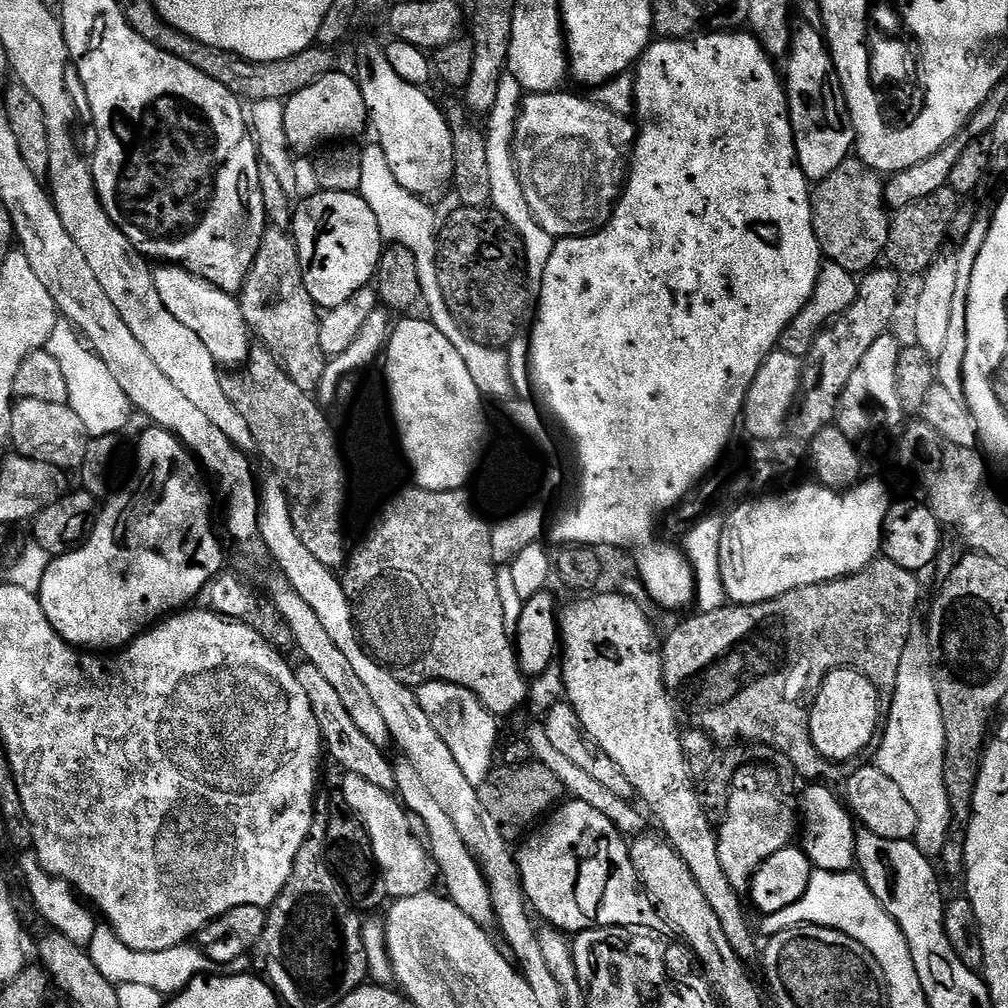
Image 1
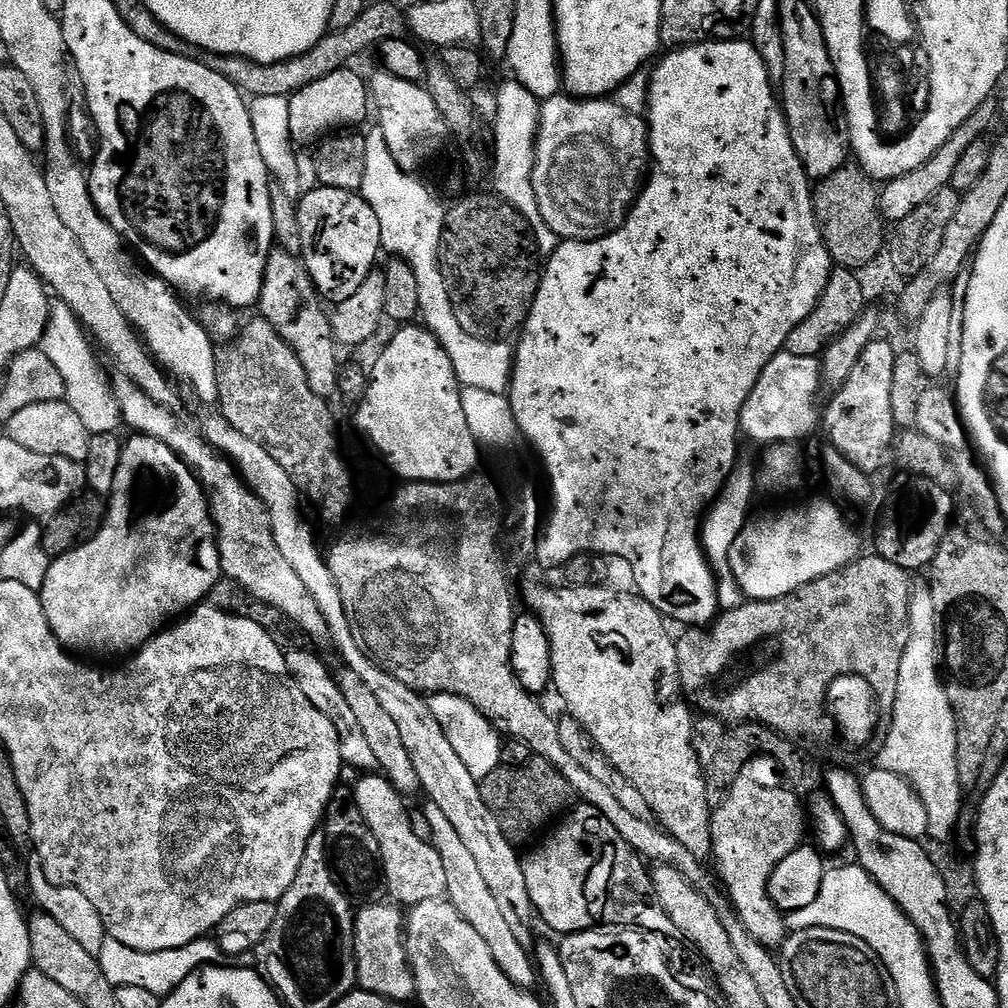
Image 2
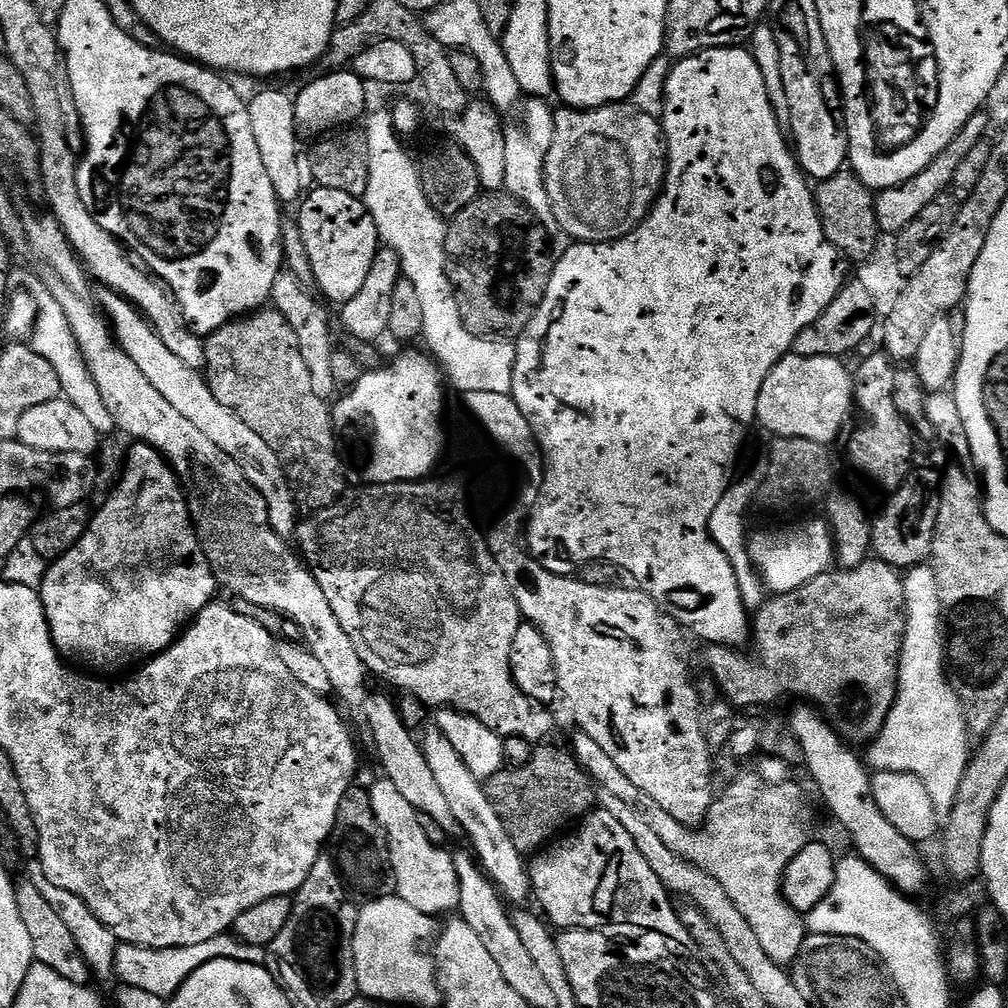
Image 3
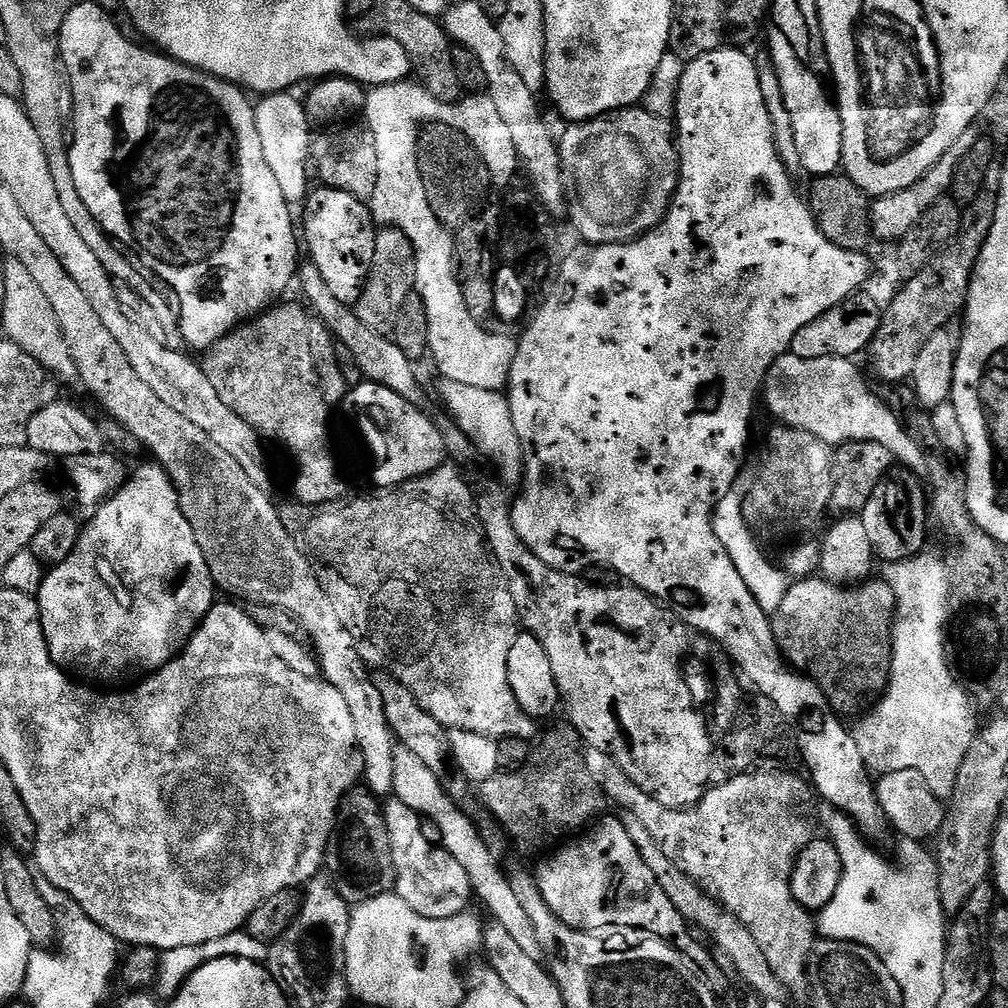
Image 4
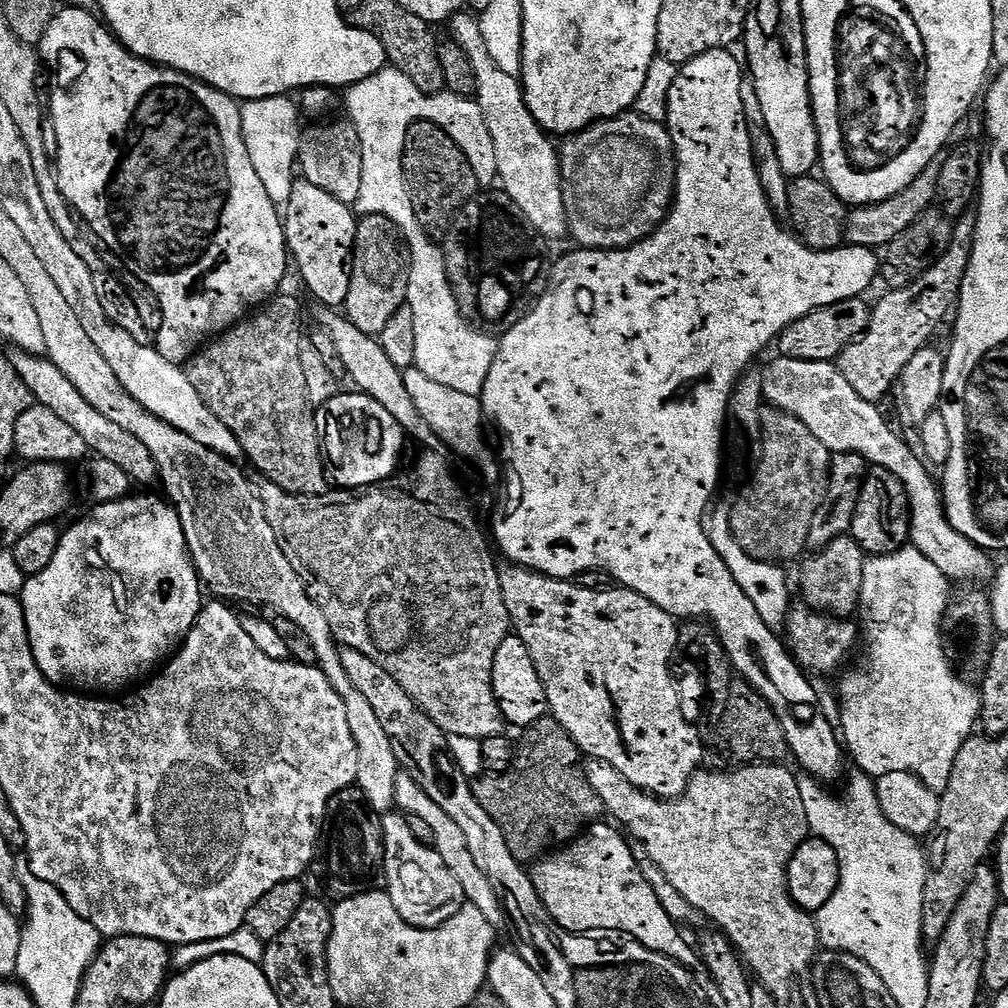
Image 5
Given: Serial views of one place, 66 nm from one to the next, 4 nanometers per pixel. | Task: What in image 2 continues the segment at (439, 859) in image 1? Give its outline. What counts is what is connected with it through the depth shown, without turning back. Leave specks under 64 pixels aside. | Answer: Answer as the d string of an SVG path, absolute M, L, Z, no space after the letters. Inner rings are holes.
M431 802L425 803L422 811L426 814L428 828L434 834L432 845L438 850L438 858L442 858L442 867L446 870L448 903L454 906L459 916L466 918L466 922L470 922L470 926L474 926L474 931L486 941L486 946L490 946L490 954L494 954L494 962L502 966L502 974L506 974L510 982L514 982L519 988L525 990L535 989L534 986L537 987L538 984L538 973L533 959L529 951L524 950L513 937L508 923L505 923L504 916L497 907L497 901L493 897L493 892L490 891L489 884L485 883L485 878L482 877L473 855L462 842L461 835L454 830L453 823L442 814L442 810L437 805Z

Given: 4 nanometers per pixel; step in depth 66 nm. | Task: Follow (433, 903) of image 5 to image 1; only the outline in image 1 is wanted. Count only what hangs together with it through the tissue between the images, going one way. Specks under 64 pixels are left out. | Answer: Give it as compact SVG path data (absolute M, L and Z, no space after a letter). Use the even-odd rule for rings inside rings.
M351 774L343 778L342 791L346 802L350 802L350 810L354 810L372 843L376 865L380 868L383 891L396 900L429 891L433 887L432 876L434 880L432 858L427 847L420 844L414 834L410 834L409 813L404 805L393 793L366 782L366 778Z

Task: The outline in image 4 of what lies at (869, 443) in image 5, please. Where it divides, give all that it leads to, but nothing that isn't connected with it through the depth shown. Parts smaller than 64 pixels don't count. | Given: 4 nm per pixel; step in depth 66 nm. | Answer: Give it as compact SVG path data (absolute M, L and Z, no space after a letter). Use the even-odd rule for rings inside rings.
M791 354L779 356L774 366L768 371L768 378L762 385L762 404L768 407L768 412L773 416L773 421L781 425L797 428L803 432L814 434L822 442L833 446L848 446L853 442L869 440L890 450L893 461L905 464L912 472L920 474L928 471L928 458L925 449L916 445L916 440L903 428L901 417L891 407L888 408L868 389L866 381L860 377L860 372L855 368L851 359L842 358L798 358Z

